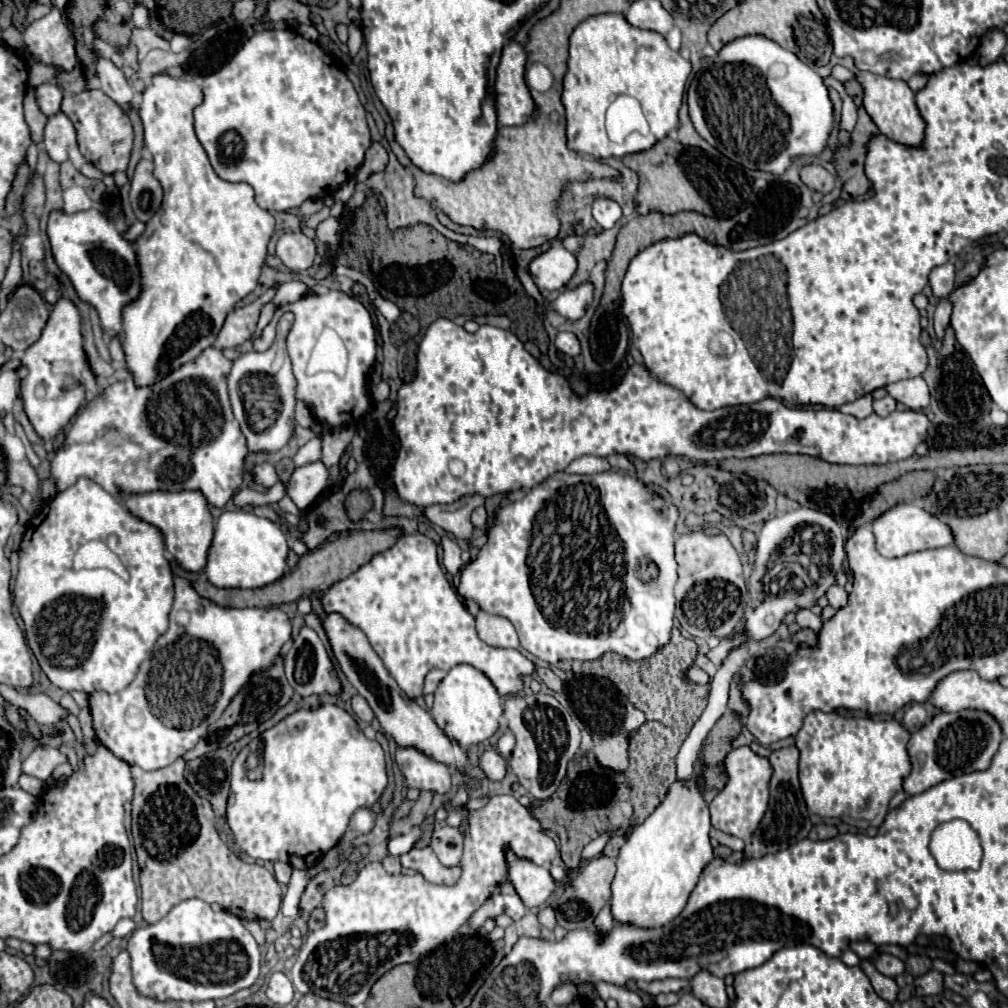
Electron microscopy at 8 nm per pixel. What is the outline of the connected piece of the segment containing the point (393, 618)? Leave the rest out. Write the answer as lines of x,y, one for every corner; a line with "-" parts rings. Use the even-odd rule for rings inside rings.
418,532
410,536
400,536
392,548
376,554
366,566
356,570
346,580
336,582
322,596
322,606
326,612
342,614
346,620
350,620
368,636
368,642
372,644
376,654
382,658
390,676
410,698
422,696
424,676
432,668
450,670
456,664
470,664
482,674
486,674
502,696
518,694
522,690
522,676
532,676
536,672
534,662
528,660
518,650
492,648
478,638
476,628
474,628
474,616
458,600
456,590
450,586
444,570
438,564
436,544
428,536
418,534

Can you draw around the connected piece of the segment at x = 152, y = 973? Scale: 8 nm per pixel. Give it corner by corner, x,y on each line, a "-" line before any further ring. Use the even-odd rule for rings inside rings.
200,898
184,900
156,924
134,930
128,938
132,954
132,982
136,990
154,1000
202,1002
228,998
240,988
252,986
260,976
260,948
242,920
230,912
214,912

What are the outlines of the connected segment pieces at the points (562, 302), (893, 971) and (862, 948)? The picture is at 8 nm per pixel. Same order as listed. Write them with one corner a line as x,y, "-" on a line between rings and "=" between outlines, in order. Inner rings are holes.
584,282
574,290
564,290
556,300
548,302
548,310
554,310
568,320
578,320
586,314
586,308
592,302
592,296
594,296
592,282
=
880,954
876,958
874,966
880,974
890,976
890,978
894,978
894,976
898,976
902,972
902,962
892,954
=
852,942
848,948
852,952
856,952
860,958
868,958
868,956
876,954
876,946
872,942

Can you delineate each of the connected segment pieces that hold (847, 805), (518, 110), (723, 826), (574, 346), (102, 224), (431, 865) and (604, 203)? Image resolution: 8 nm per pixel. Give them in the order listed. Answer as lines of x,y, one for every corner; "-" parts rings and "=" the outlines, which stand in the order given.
820,710
810,712
796,734
796,746
800,750
800,786
808,810
828,818
838,816
858,830
866,830
868,826
878,828
886,818
890,798
902,790
902,780
910,774
910,760
906,752
908,740
910,732
898,720
846,718
838,712
=
508,42
496,70
496,118
502,126
520,126
528,122
534,110
534,100
524,82
526,54
522,44
=
750,746
732,748
724,758
724,774
726,774
728,782
716,794
716,798
708,804
712,826
722,830
724,834
732,834
742,840
750,840
768,808
772,772
774,770
772,770
772,764
768,762
768,758
752,752
=
558,332
556,336
556,348
568,356
578,356
580,354
580,342
576,334
572,332
=
96,208
74,214
54,210
50,212
46,232
54,262
70,278
78,298
98,310
108,336
118,336
122,332
122,306
140,294
140,276
132,244
124,240
112,222
=
426,846
426,848
412,848
410,852
400,856
400,864
404,868
416,870
418,874
422,874
432,884
452,886
460,878
460,866
452,866
452,868
442,866
430,846
=
596,198
596,202
592,202
592,216
598,222
598,226
606,230
606,228
612,228
616,220
622,218
622,208
616,200

